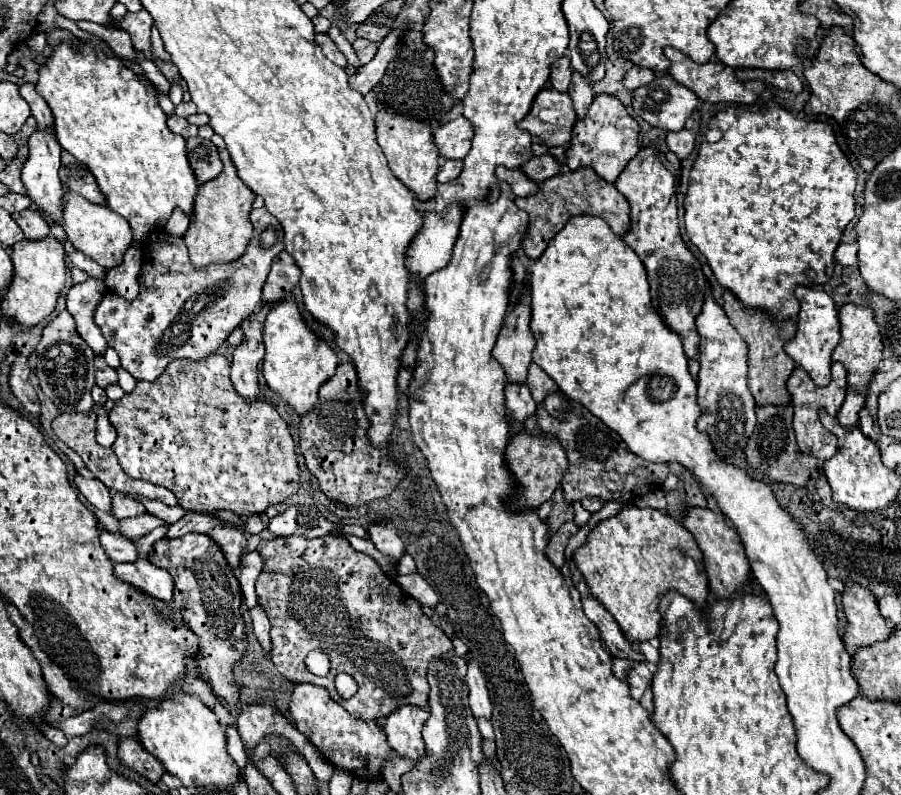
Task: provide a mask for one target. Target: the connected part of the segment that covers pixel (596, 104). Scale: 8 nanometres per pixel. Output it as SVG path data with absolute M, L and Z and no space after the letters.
M609 94L595 96L587 116L583 120L577 120L571 134L571 144L565 152L567 166L571 170L577 170L581 166L591 166L603 180L615 182L621 170L627 166L631 158L641 150L639 140L639 124L627 114L625 106Z

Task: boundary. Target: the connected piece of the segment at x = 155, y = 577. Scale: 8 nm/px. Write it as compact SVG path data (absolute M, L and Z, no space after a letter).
M163 524L163 526L155 528L151 534L137 540L137 548L139 548L137 562L115 564L117 578L121 578L123 582L129 582L133 588L141 590L143 594L163 600L163 602L171 602L171 598L173 598L173 578L171 578L171 574L167 574L167 570L153 566L147 560L147 554L149 554L149 548L153 546L153 542L167 534L167 528L169 528L169 524Z

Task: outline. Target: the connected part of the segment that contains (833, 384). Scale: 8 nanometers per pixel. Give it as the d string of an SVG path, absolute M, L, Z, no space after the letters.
M839 362L831 364L831 376L833 378L831 378L829 386L823 386L823 388L817 386L803 368L795 368L791 372L789 380L787 380L787 390L789 390L793 406L795 406L793 430L795 430L795 436L797 436L797 444L799 444L801 450L807 450L809 454L813 454L819 460L829 460L835 454L835 450L837 450L837 436L823 428L823 424L819 422L817 410L823 408L829 414L837 414L839 408L841 408L841 402L845 400L845 388L847 388L847 372L845 372L845 368Z

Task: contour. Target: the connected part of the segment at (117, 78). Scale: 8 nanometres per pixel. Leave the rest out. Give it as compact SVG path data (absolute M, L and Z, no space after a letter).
M61 42L41 64L35 90L43 96L53 112L59 146L71 152L79 162L85 162L105 194L109 208L129 222L137 242L141 242L145 234L153 232L155 228L163 228L175 206L191 216L193 198L199 184L187 160L185 138L167 128L167 116L157 102L155 90L151 86L143 86L137 74L127 68L121 58L115 54L105 54L93 42Z

